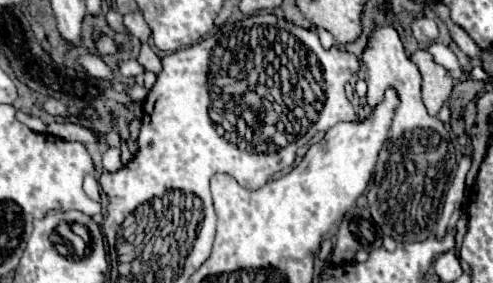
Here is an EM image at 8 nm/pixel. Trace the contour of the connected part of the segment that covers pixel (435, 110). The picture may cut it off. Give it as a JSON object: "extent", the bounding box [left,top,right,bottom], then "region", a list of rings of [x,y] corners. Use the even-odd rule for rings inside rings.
{"extent":[411,52,453,116],"region":[[[415,52],[411,60],[419,66],[423,76],[423,104],[431,116],[437,116],[453,90],[451,74],[439,66],[429,52]]]}

